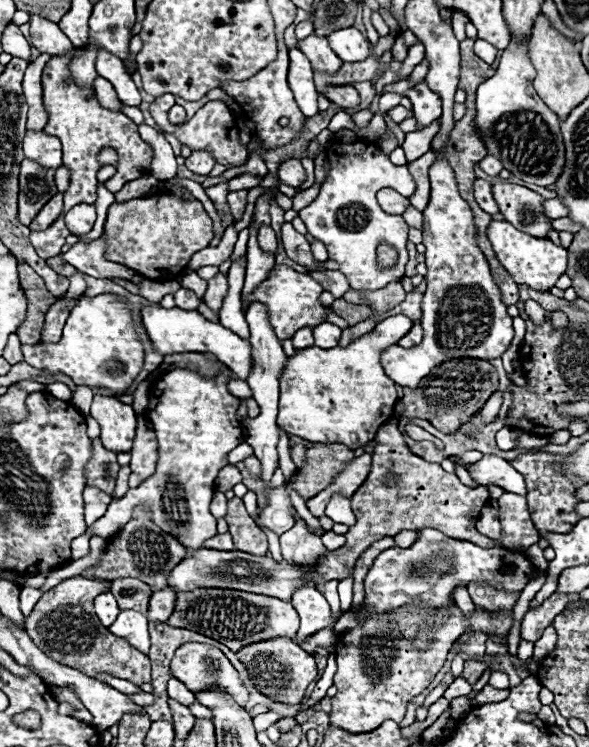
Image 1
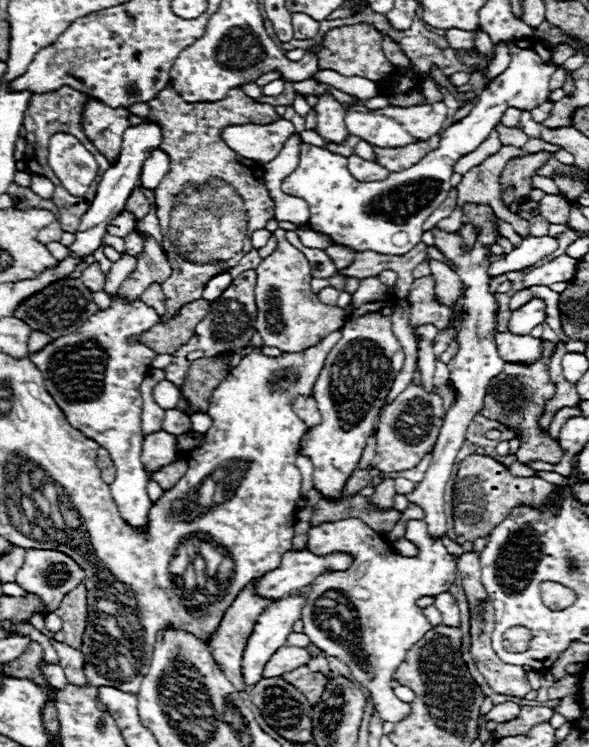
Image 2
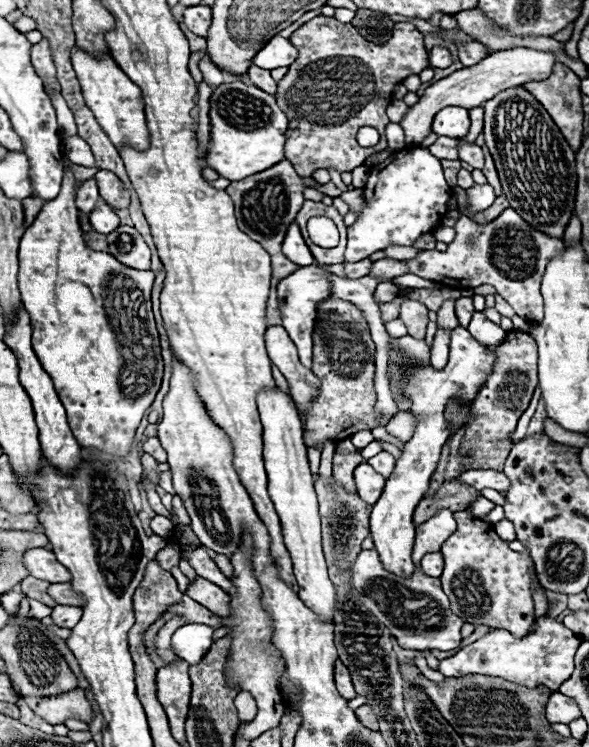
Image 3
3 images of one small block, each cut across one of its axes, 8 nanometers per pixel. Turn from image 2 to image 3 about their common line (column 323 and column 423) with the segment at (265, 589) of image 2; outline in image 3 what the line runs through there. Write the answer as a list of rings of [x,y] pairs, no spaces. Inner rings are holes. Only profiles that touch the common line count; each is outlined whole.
[[[430,552],[430,554],[426,554],[426,556],[420,560],[420,568],[422,568],[422,572],[424,572],[426,576],[440,578],[442,568],[444,568],[442,554],[440,554],[440,552]]]

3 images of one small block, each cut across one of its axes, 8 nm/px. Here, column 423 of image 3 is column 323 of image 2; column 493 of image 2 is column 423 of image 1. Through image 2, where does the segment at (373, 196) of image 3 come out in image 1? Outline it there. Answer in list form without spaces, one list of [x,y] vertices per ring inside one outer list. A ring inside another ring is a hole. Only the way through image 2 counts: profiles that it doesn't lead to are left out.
[[[402,80],[402,82],[392,82],[392,84],[386,84],[382,93],[386,92],[402,92],[406,94],[410,100],[412,100],[412,106],[414,106],[414,118],[416,118],[416,126],[418,130],[424,130],[428,128],[434,120],[440,118],[442,114],[442,102],[438,98],[438,94],[434,94],[426,82],[420,82],[416,84],[414,88],[408,86],[408,80]]]

